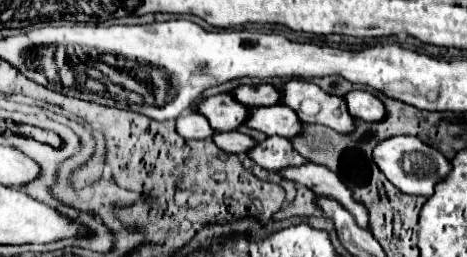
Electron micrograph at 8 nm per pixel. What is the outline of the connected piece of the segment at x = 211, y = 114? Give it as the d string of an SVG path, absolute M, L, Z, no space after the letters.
M214 95L196 101L194 109L196 113L202 113L216 131L236 129L238 125L242 125L242 119L246 119L246 109L250 111L250 107L242 107L234 99L234 95Z

